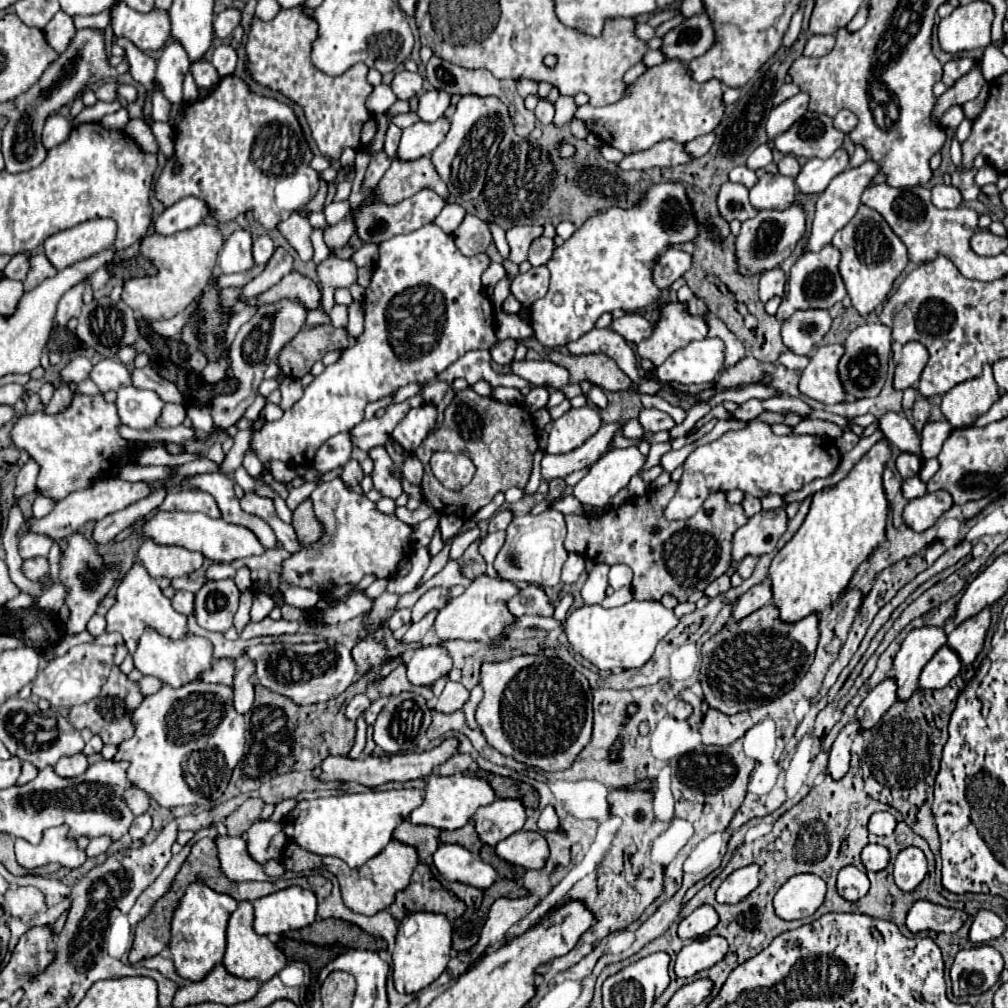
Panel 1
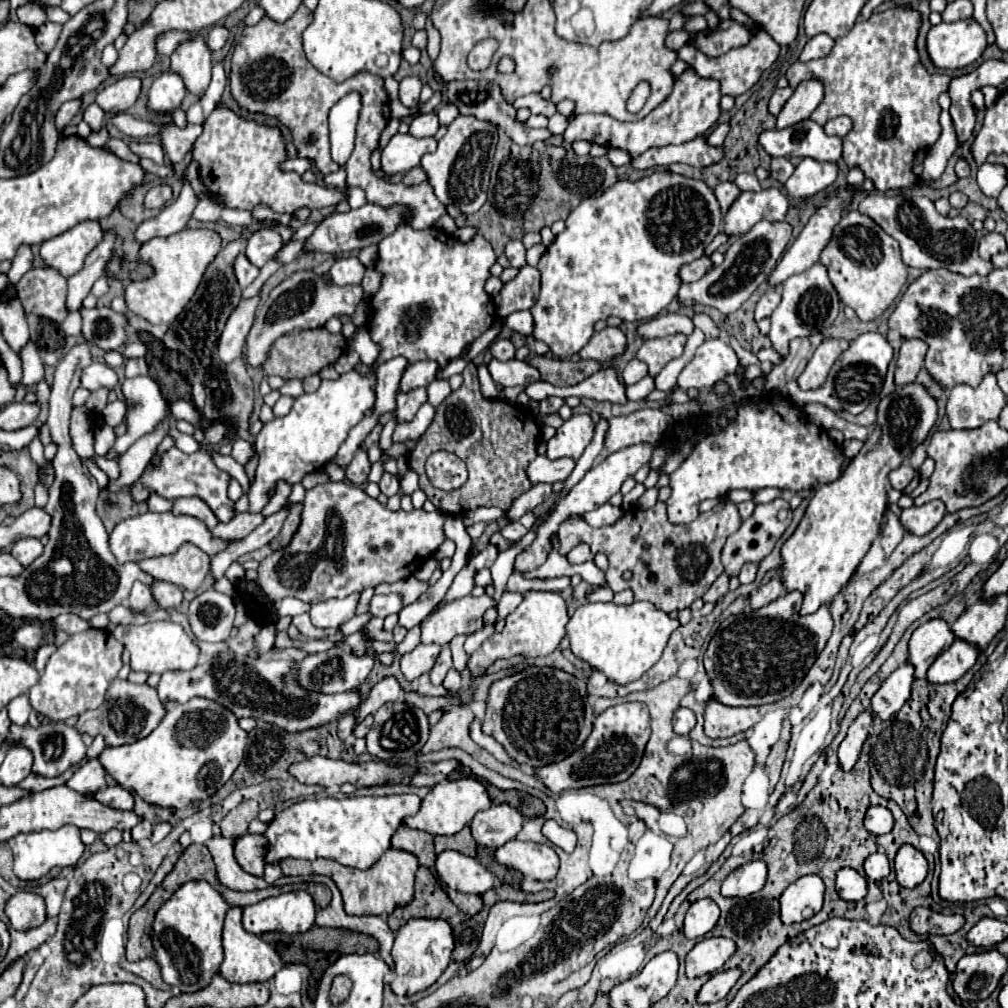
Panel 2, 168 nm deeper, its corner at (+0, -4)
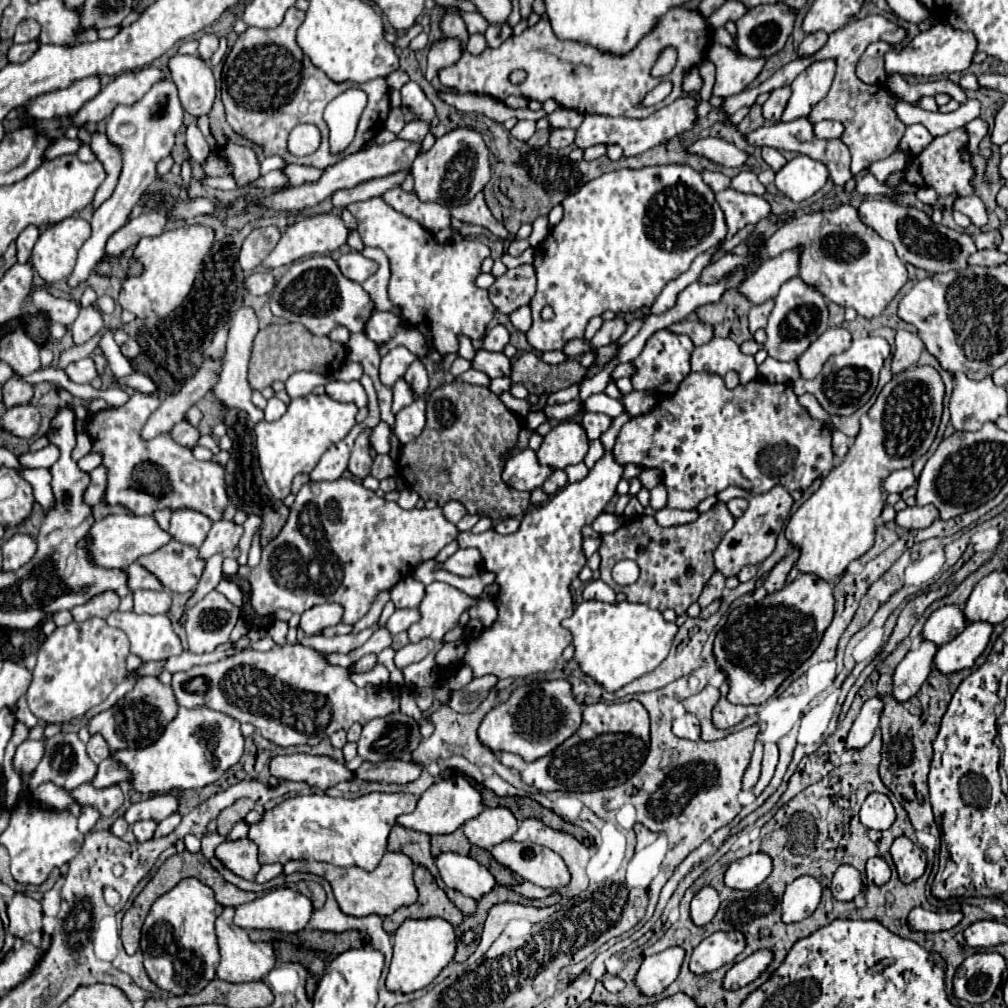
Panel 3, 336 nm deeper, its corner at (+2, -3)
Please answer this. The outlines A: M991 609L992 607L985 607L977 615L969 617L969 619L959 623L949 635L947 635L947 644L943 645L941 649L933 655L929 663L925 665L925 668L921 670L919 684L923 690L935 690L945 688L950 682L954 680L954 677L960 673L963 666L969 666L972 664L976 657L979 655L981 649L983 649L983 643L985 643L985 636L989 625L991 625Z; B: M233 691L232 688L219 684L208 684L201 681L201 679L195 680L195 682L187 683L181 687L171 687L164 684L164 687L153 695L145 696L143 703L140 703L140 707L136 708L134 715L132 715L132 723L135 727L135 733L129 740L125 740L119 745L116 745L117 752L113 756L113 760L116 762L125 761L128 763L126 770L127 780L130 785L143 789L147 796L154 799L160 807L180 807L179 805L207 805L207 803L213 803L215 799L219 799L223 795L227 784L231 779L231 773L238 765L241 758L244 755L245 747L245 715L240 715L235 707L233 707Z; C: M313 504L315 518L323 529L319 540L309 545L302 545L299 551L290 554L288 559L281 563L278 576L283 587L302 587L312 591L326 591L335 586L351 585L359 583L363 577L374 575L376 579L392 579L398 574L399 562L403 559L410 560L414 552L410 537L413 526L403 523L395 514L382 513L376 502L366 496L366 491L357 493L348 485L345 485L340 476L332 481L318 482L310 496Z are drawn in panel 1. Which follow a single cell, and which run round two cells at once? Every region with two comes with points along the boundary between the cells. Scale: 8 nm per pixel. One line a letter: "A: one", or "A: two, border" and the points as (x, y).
A: two, border (946, 645), (955, 652), (963, 665)
B: one
C: one

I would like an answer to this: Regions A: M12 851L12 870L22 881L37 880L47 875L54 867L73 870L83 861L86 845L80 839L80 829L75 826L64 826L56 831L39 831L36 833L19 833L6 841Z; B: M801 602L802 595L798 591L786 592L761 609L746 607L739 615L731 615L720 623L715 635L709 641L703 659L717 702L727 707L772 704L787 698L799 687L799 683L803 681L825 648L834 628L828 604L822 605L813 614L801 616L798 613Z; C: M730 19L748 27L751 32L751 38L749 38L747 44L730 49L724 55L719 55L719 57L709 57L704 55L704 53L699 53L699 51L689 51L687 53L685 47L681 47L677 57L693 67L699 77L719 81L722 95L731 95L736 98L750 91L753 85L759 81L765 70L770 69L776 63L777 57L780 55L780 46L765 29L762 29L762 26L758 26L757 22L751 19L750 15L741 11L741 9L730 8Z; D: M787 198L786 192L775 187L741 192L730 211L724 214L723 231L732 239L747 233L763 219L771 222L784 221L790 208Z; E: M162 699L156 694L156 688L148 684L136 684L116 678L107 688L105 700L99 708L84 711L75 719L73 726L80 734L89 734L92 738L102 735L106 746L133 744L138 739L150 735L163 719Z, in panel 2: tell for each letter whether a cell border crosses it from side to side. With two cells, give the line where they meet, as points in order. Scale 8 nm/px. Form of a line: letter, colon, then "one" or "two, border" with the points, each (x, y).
A: one
B: one
C: one
D: one
E: one

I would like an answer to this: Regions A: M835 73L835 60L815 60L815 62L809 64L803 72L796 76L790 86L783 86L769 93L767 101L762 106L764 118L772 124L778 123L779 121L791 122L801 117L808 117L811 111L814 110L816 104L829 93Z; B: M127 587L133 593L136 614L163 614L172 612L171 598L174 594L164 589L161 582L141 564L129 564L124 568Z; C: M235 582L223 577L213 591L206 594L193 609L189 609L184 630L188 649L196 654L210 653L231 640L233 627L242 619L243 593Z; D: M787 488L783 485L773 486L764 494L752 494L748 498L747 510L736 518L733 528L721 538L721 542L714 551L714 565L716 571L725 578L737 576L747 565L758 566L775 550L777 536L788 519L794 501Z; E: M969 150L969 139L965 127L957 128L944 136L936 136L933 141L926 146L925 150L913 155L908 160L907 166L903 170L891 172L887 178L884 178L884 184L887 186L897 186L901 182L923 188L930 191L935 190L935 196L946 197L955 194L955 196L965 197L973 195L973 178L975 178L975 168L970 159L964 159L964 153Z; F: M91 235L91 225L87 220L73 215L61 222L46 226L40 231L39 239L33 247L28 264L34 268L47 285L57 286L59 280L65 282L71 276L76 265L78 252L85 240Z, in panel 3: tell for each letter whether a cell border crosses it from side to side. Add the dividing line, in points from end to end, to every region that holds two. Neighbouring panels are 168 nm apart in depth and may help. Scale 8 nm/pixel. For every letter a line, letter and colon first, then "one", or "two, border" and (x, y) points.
A: two, border (790, 86), (791, 93), (782, 112), (781, 120)
B: two, border (163, 589), (141, 588), (132, 592)
C: two, border (214, 589), (221, 592), (241, 609)
D: one
E: one
F: one

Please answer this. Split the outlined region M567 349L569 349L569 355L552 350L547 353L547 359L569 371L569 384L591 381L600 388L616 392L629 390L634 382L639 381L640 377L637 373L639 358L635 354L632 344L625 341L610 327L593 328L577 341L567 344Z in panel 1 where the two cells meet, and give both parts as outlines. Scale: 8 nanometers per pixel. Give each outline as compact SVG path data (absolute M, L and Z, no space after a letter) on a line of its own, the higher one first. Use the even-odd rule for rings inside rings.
M610 327L593 328L577 341L567 344L567 349L572 355L590 355L604 353L617 362L617 366L633 382L639 381L639 358L637 358L632 344L625 341L619 333Z
M552 350L547 359L569 371L569 384L591 381L598 387L609 391L625 391L634 383L617 366L617 362L604 353L590 355L572 355Z

